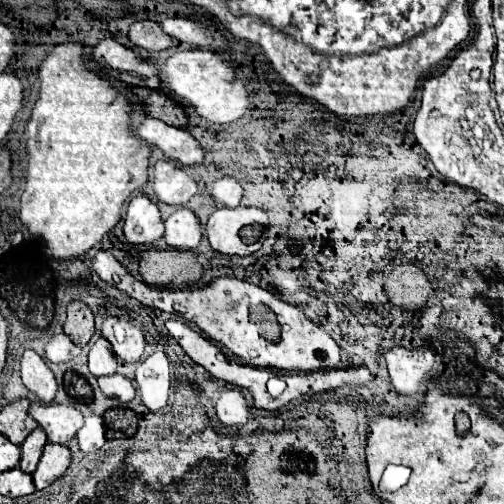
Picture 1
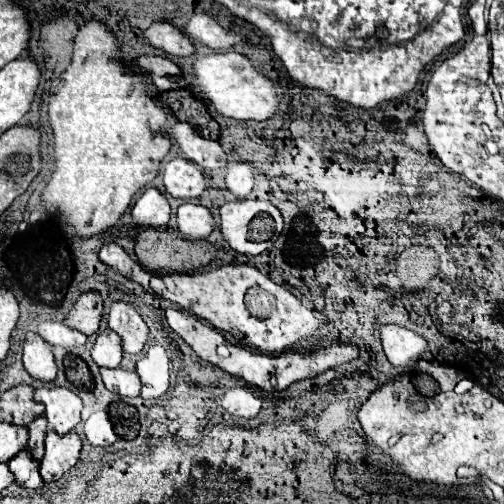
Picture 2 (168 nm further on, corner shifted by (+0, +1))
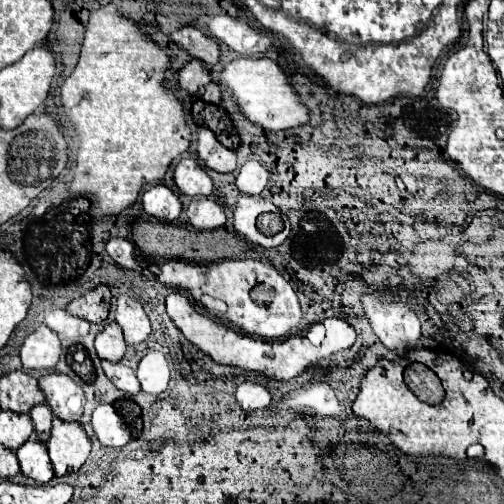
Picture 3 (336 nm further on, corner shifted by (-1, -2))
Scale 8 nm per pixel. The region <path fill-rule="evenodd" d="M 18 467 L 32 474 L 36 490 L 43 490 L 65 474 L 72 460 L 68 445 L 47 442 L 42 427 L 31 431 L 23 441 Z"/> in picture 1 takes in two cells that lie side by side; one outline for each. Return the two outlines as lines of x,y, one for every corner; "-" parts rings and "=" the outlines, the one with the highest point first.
42,427
31,431
20,446
21,462
18,467
25,473
33,474
42,455
43,446
46,444
47,435
=
47,442
32,474
36,490
43,490
65,474
72,460
68,445

